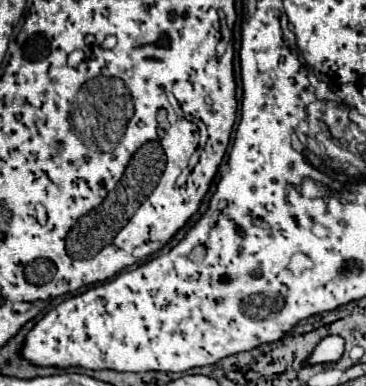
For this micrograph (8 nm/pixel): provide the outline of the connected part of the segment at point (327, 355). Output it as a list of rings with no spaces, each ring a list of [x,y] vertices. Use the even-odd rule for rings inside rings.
[[[330,335],[330,337],[324,337],[318,347],[314,349],[314,353],[310,355],[308,363],[334,363],[342,357],[342,351],[344,351],[344,339],[338,337],[338,335]]]

